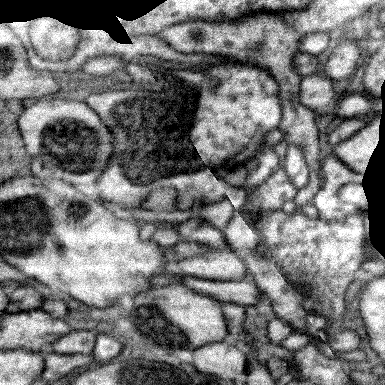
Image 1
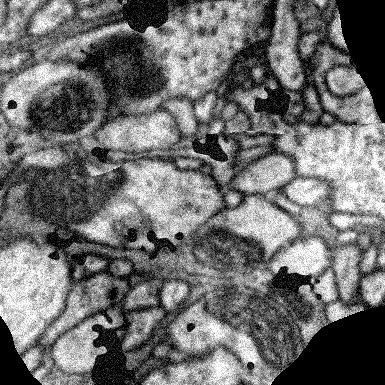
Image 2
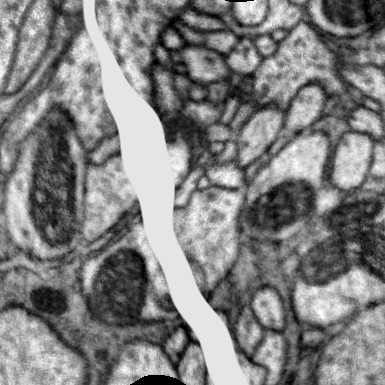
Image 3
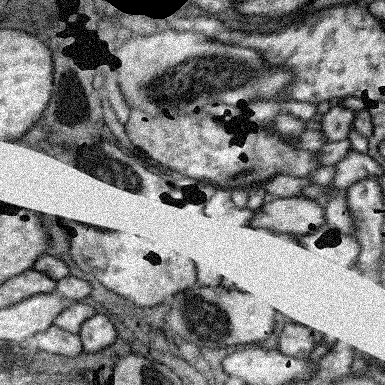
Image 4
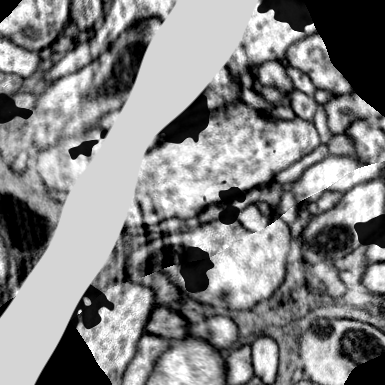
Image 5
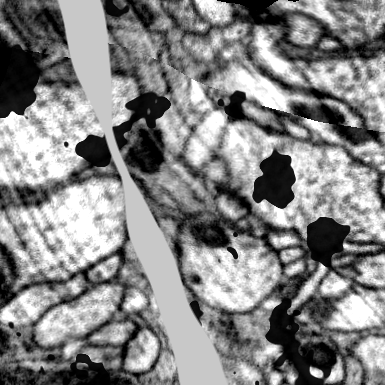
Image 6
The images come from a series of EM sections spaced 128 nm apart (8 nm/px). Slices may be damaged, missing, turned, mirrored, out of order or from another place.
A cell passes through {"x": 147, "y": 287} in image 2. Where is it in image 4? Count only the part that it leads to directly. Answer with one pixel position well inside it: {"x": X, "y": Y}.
{"x": 74, "y": 317}

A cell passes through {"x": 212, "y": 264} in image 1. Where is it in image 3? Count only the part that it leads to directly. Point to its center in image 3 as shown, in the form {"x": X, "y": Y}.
{"x": 259, "y": 132}

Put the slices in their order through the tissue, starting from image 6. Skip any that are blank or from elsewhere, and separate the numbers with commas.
6, 5, 4, 3, 2, 1

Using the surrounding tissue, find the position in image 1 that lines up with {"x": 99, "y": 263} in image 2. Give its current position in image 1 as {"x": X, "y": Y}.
{"x": 44, "y": 301}

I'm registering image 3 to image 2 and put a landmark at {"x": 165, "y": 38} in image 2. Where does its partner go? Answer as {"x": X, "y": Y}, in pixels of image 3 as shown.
{"x": 63, "y": 110}

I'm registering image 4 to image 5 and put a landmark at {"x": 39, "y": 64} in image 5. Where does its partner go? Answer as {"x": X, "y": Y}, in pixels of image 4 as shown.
{"x": 201, "y": 3}

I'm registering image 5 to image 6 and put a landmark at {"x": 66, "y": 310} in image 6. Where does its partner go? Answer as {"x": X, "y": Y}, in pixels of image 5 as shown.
{"x": 166, "y": 369}

